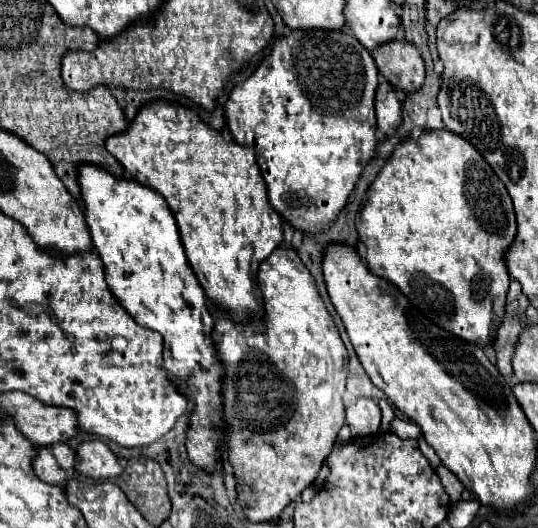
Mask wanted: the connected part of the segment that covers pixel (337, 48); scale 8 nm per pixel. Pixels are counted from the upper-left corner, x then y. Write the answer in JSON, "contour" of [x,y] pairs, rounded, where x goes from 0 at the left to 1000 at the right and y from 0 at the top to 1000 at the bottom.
{"contour":[[[545,57],[507,83],[496,114],[452,159],[429,167],[414,201],[422,239],[441,273],[474,280],[504,390],[559,439],[582,443],[619,420],[656,364],[675,314],[697,295],[693,182],[701,159],[701,125],[660,68],[638,57]]]}

